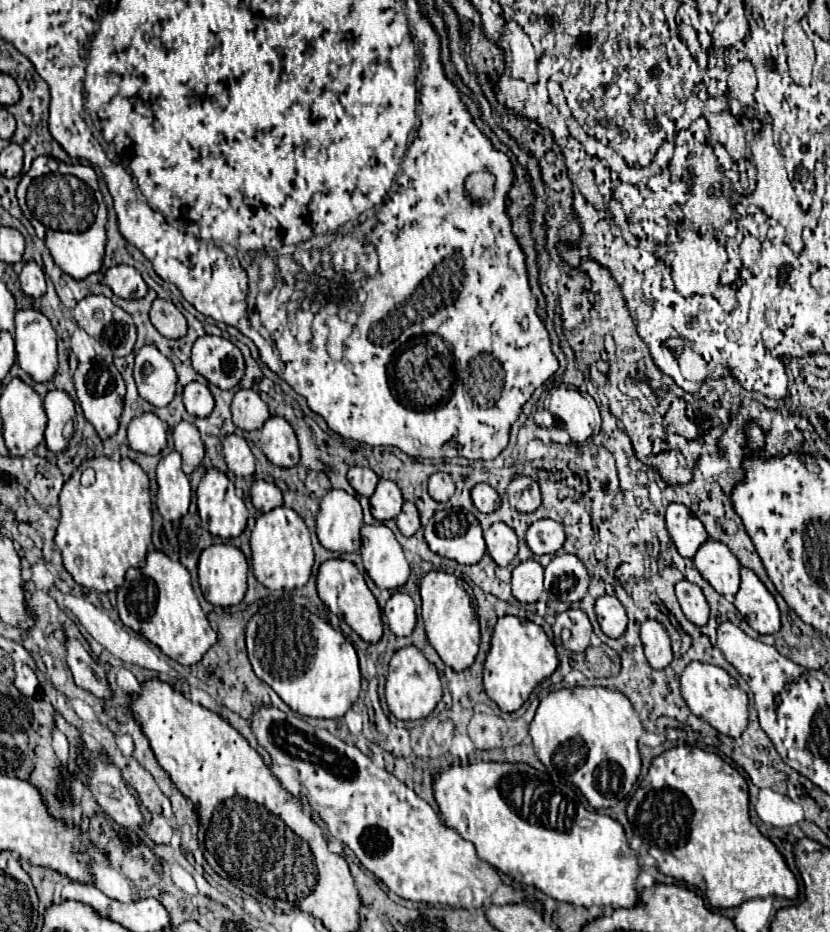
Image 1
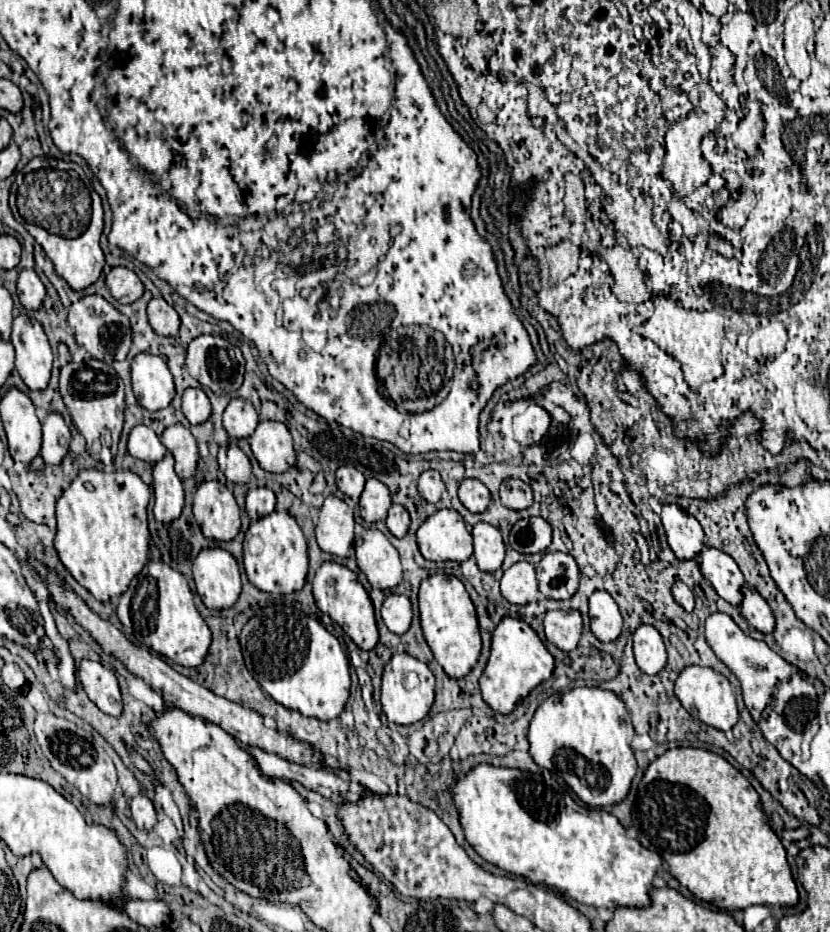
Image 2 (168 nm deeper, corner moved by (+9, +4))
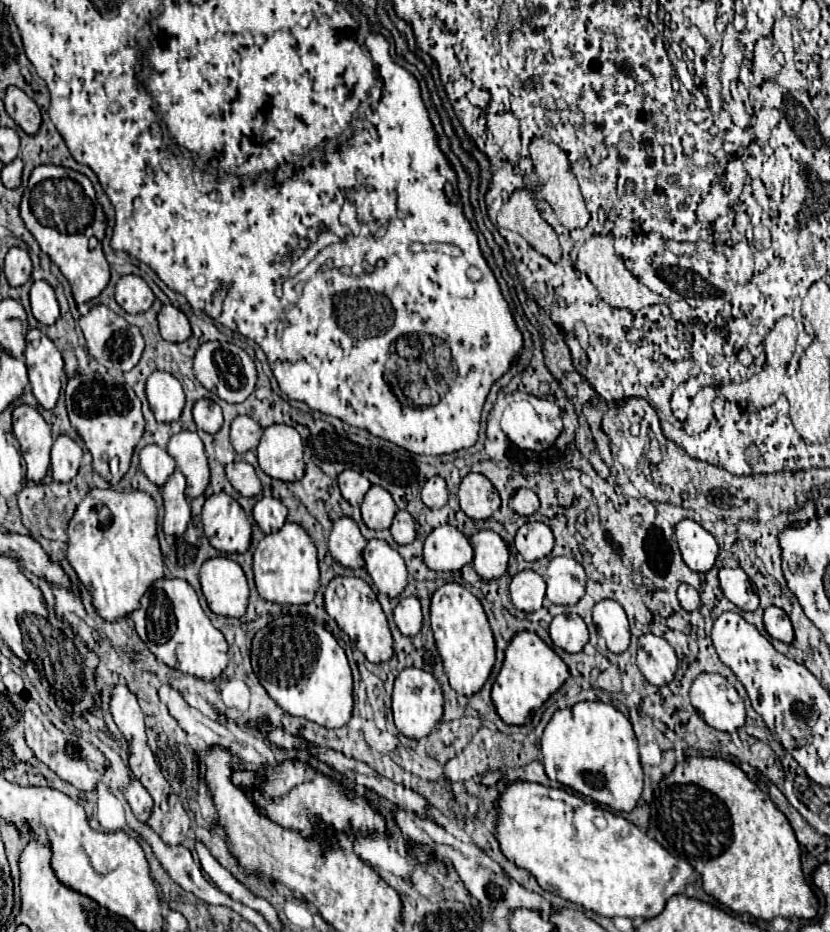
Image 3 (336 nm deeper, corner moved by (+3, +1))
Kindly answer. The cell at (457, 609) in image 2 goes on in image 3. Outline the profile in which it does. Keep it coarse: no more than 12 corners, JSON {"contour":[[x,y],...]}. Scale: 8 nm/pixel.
{"contour":[[438,588],[430,624],[450,686],[478,692],[496,660],[480,600]]}

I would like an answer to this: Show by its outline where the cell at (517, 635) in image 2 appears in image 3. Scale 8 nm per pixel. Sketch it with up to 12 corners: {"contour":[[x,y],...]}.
{"contour":[[536,632],[506,648],[492,702],[528,724],[568,666]]}

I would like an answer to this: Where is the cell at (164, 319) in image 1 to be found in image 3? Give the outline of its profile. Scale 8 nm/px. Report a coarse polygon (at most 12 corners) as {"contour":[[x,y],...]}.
{"contour":[[172,304],[162,306],[162,338],[184,342],[192,334],[188,318]]}

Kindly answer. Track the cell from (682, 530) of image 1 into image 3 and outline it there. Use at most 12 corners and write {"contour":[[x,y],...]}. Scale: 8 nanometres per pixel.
{"contour":[[694,520],[676,524],[684,562],[708,572],[718,556],[714,536]]}

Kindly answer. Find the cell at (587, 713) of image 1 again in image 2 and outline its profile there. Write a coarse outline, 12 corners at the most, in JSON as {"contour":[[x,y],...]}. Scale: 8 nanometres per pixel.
{"contour":[[598,687],[548,697],[534,763],[590,807],[636,775],[624,703]]}

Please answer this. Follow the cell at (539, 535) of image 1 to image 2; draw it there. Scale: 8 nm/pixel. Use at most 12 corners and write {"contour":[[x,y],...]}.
{"contour":[[542,517],[514,523],[508,539],[520,553],[542,553],[552,527]]}

